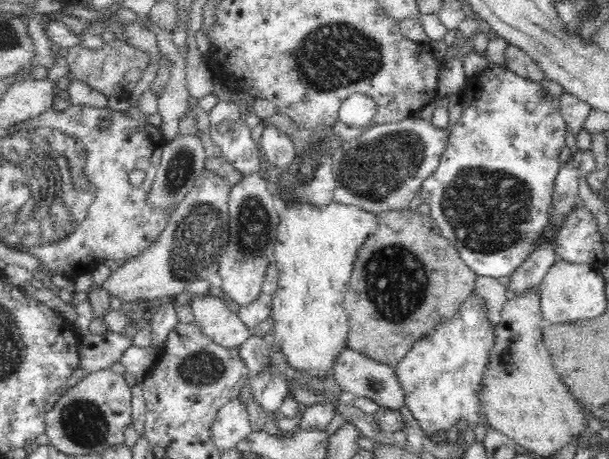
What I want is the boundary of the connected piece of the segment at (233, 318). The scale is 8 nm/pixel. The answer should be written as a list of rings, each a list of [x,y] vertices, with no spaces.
[[[196,294],[189,304],[200,331],[221,347],[239,350],[254,336],[238,313],[229,310],[218,297]]]

